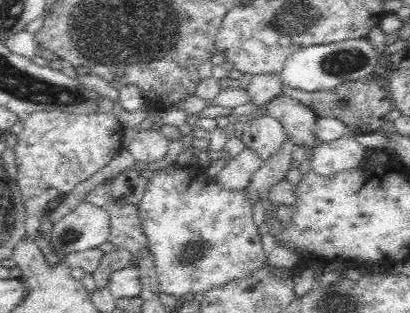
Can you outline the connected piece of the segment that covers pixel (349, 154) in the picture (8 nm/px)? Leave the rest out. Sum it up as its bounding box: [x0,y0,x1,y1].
[311,131,365,174]

